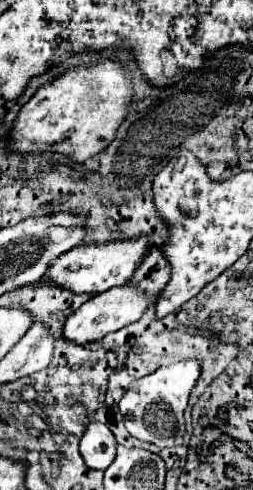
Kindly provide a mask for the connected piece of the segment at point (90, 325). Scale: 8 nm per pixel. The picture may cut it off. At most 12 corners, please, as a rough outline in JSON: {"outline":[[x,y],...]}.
{"outline":[[135,285],[93,295],[63,327],[65,339],[99,341],[139,321],[159,295]]}

